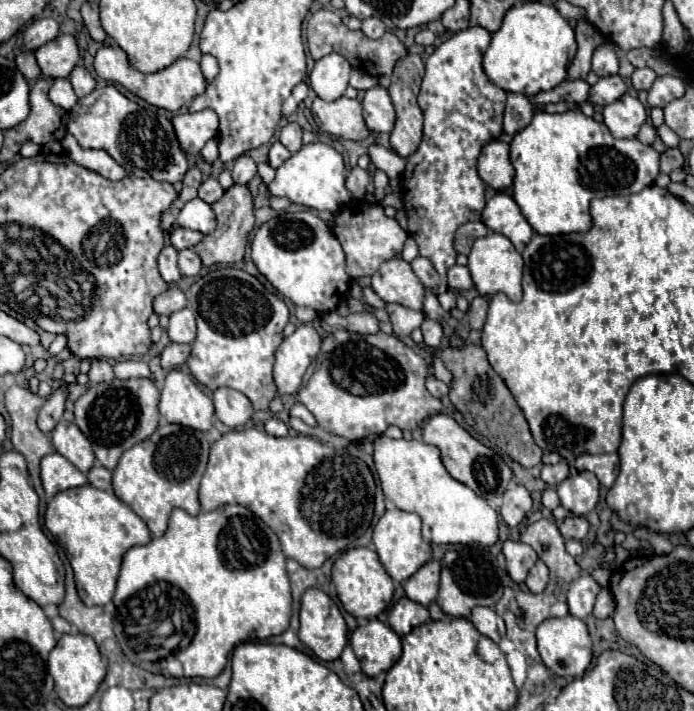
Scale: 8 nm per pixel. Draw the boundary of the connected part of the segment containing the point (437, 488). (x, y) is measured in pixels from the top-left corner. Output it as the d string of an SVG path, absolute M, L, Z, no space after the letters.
M381 435L375 439L375 469L383 487L383 495L395 507L417 513L423 521L423 539L435 545L495 545L499 539L499 517L497 511L479 495L475 495L467 485L453 479L443 461L441 453L435 445L427 445L423 441L405 441L405 439L389 439Z

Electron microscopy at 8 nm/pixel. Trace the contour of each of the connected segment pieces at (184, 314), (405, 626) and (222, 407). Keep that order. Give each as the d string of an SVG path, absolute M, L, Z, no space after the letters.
M185 307L181 311L175 311L169 317L167 333L173 343L193 343L195 341L195 313L193 309Z
M403 597L389 611L389 625L397 635L407 635L411 629L423 625L429 619L427 607Z
M219 387L213 393L213 403L217 419L231 429L245 425L255 413L253 405L249 405L249 399L243 393L237 393L229 387Z

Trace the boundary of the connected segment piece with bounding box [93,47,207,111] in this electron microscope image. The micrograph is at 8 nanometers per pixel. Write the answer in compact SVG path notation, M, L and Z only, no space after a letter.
M101 47L95 55L95 71L99 77L107 79L107 81L113 81L113 83L121 83L125 89L129 89L131 93L135 93L137 97L145 99L147 103L155 105L155 107L161 107L161 109L167 109L167 111L179 111L185 103L191 103L197 95L201 95L207 87L205 83L205 77L201 73L201 67L197 61L191 61L191 59L177 59L173 65L157 71L157 73L141 73L137 71L127 53L121 49L121 47Z

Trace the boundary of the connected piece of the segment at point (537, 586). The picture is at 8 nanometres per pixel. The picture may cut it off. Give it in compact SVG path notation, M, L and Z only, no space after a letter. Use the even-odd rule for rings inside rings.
M537 561L533 565L533 569L529 571L525 585L529 587L531 593L541 593L545 589L547 581L549 581L549 569L547 569L547 565L543 561Z

